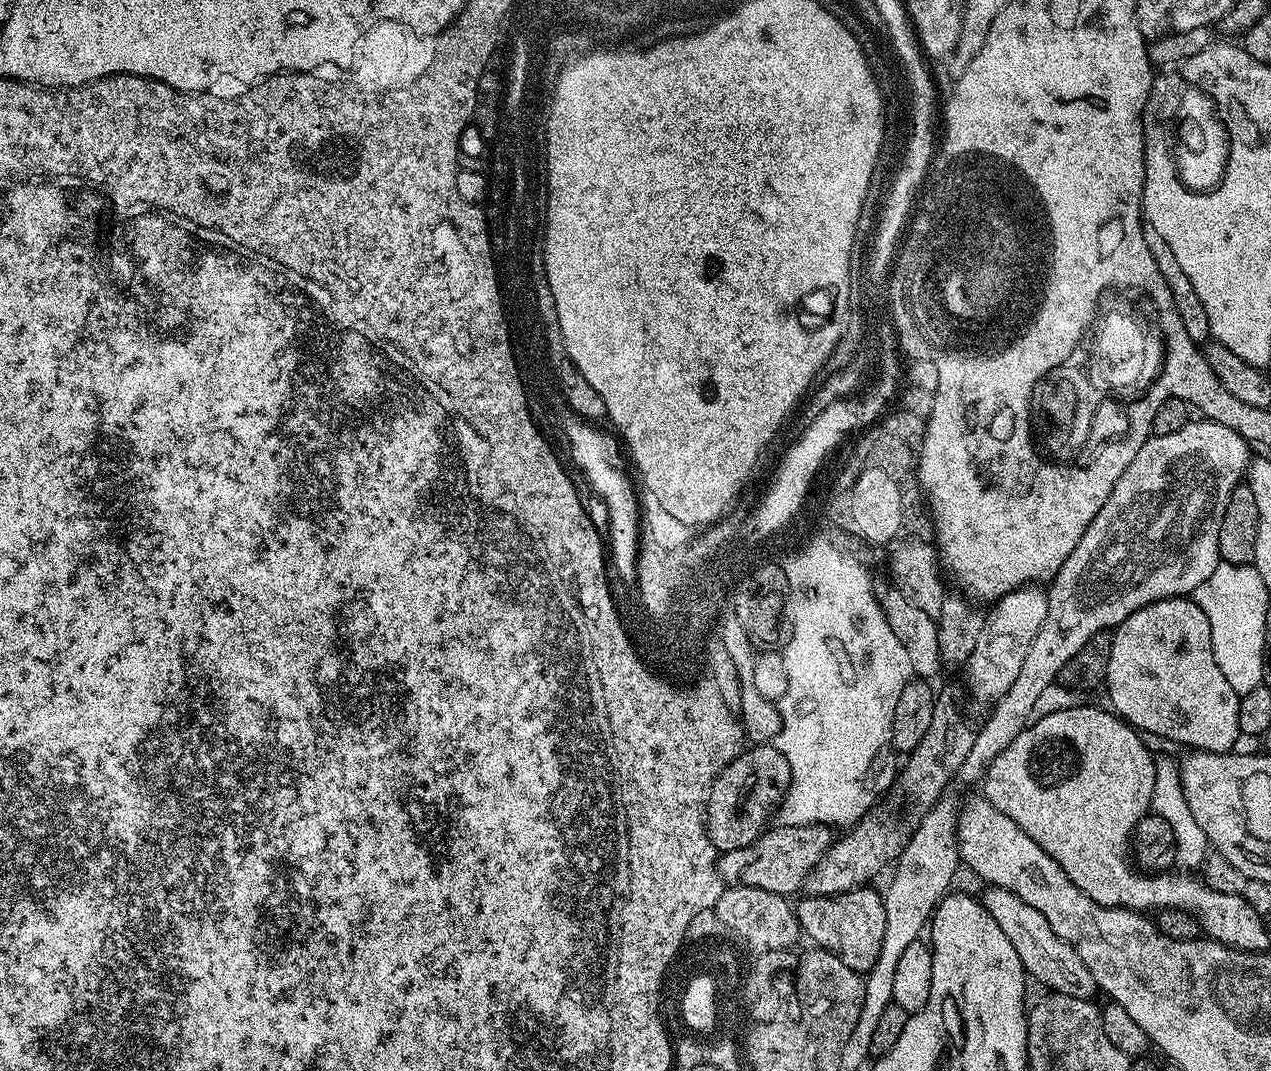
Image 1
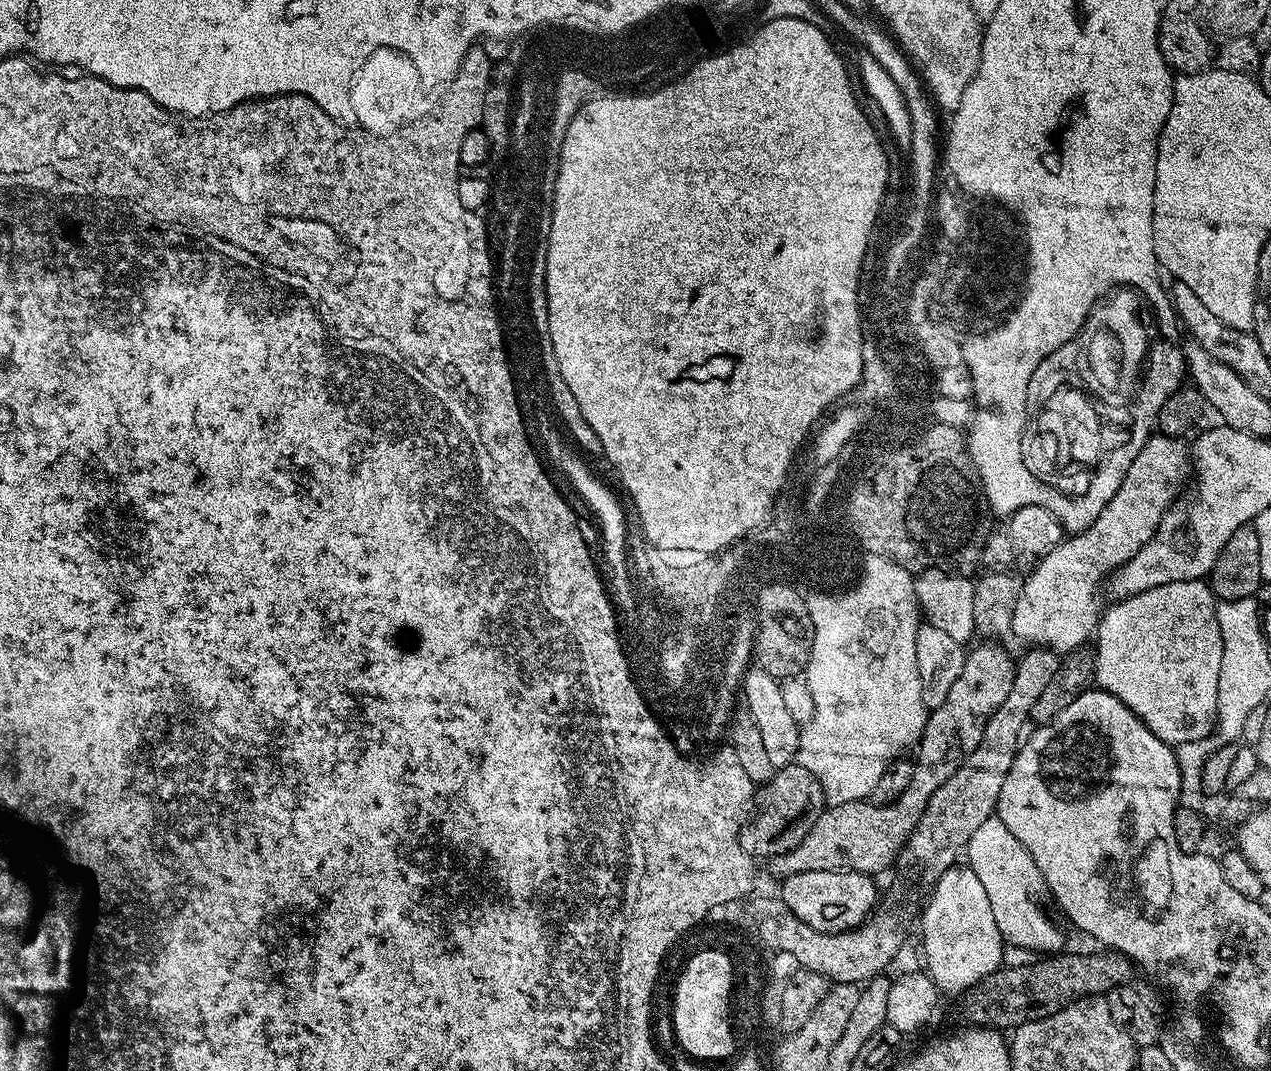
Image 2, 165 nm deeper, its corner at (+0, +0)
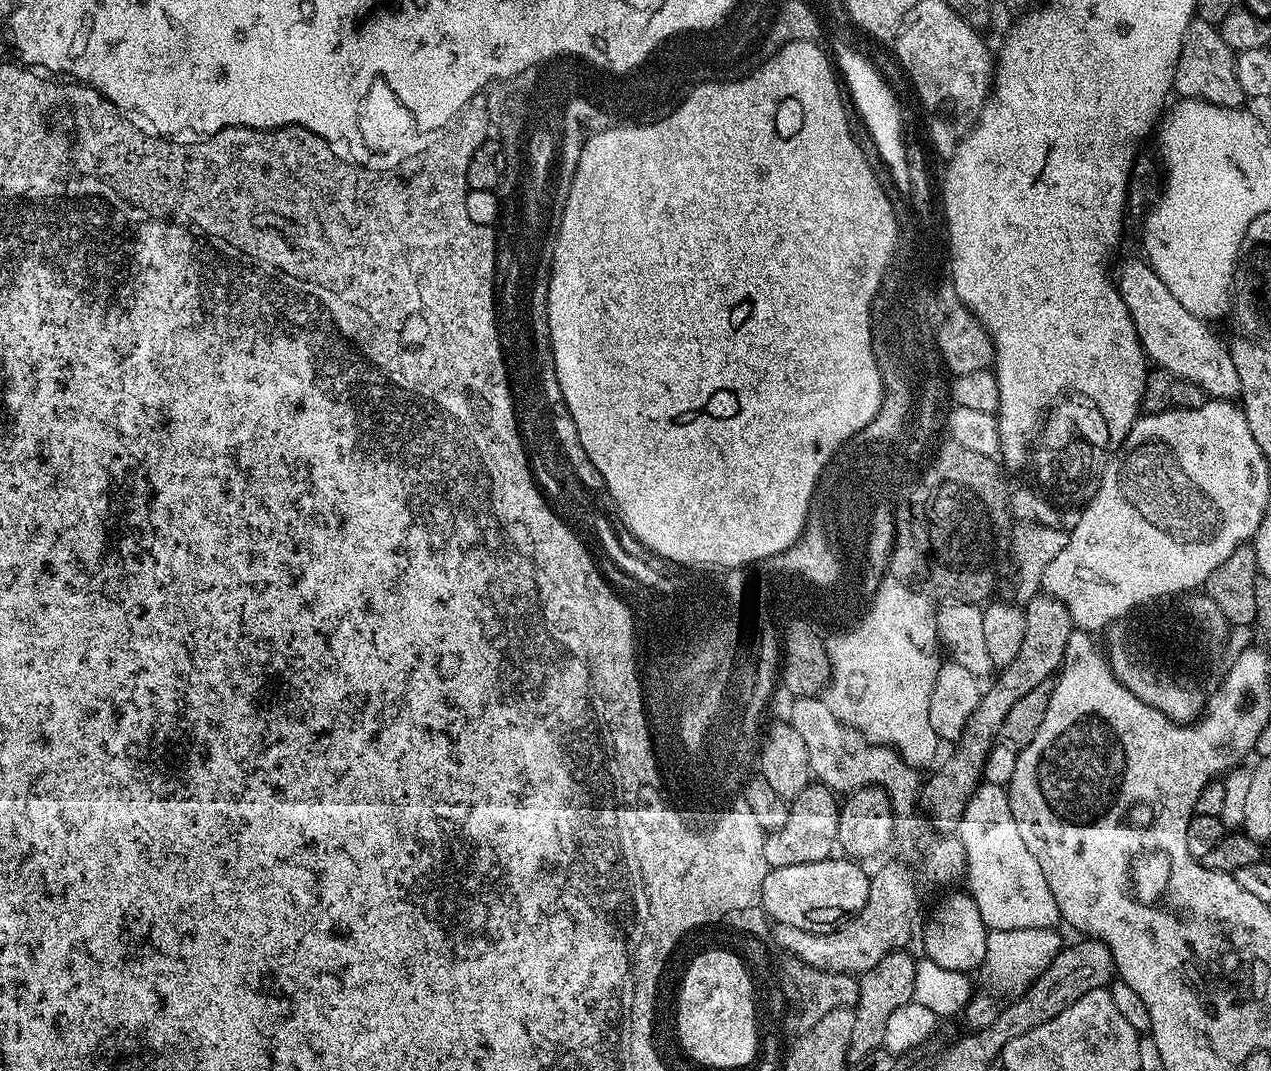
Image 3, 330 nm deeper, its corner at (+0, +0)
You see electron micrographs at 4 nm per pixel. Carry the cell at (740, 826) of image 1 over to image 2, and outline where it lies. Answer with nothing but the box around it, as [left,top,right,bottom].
[740,762,825,858]

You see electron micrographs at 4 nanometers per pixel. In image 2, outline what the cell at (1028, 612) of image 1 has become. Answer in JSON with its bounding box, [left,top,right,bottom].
[1011,434,1190,654]

